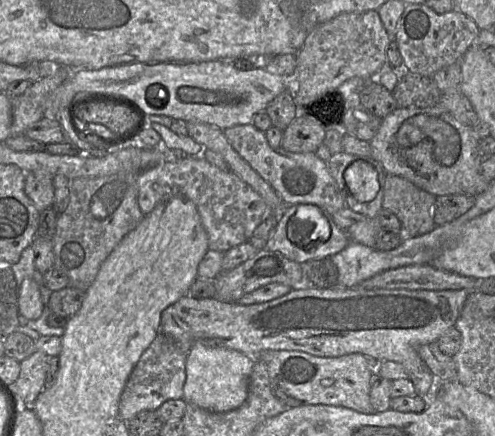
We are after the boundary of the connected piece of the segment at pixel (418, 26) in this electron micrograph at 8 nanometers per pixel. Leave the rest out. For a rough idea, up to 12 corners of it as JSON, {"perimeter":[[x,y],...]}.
{"perimeter":[[405,4],[395,40],[406,72],[433,77],[474,44],[476,23]]}

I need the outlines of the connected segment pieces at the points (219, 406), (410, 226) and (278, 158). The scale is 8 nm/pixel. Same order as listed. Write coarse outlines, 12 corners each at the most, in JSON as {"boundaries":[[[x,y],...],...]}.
{"boundaries":[[[195,341],[183,399],[226,413],[248,397],[255,361]],[[386,174],[382,207],[405,238],[434,230],[436,196]],[[253,124],[223,130],[288,205],[346,205],[316,153],[272,148]]]}

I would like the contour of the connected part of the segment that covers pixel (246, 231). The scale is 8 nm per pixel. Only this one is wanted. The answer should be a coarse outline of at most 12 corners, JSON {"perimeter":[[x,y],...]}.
{"perimeter":[[202,155],[137,179],[144,216],[171,197],[197,207],[209,250],[226,252],[272,214]]}

